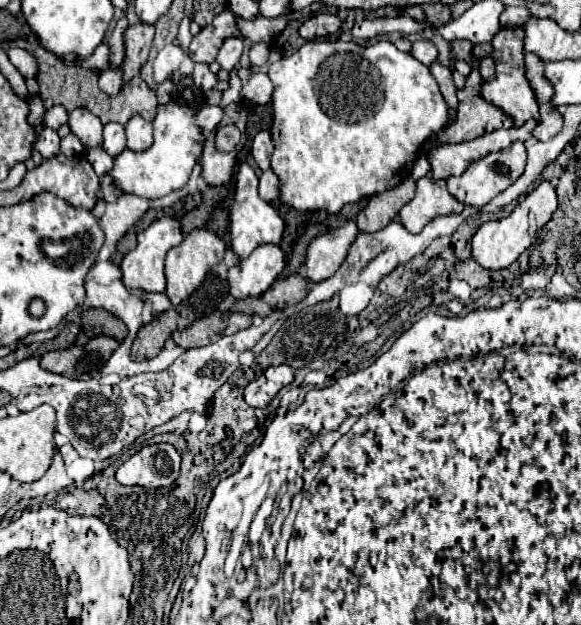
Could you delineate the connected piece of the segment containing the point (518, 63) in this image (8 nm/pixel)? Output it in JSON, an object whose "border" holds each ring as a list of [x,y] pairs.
{"border":[[[501,28],[501,32],[493,38],[493,52],[491,56],[497,62],[497,72],[491,82],[483,82],[481,94],[485,100],[499,106],[505,114],[509,114],[515,122],[515,126],[525,124],[529,118],[539,120],[539,104],[535,98],[533,88],[529,86],[529,80],[525,78],[525,52],[523,52],[523,28]]]}

